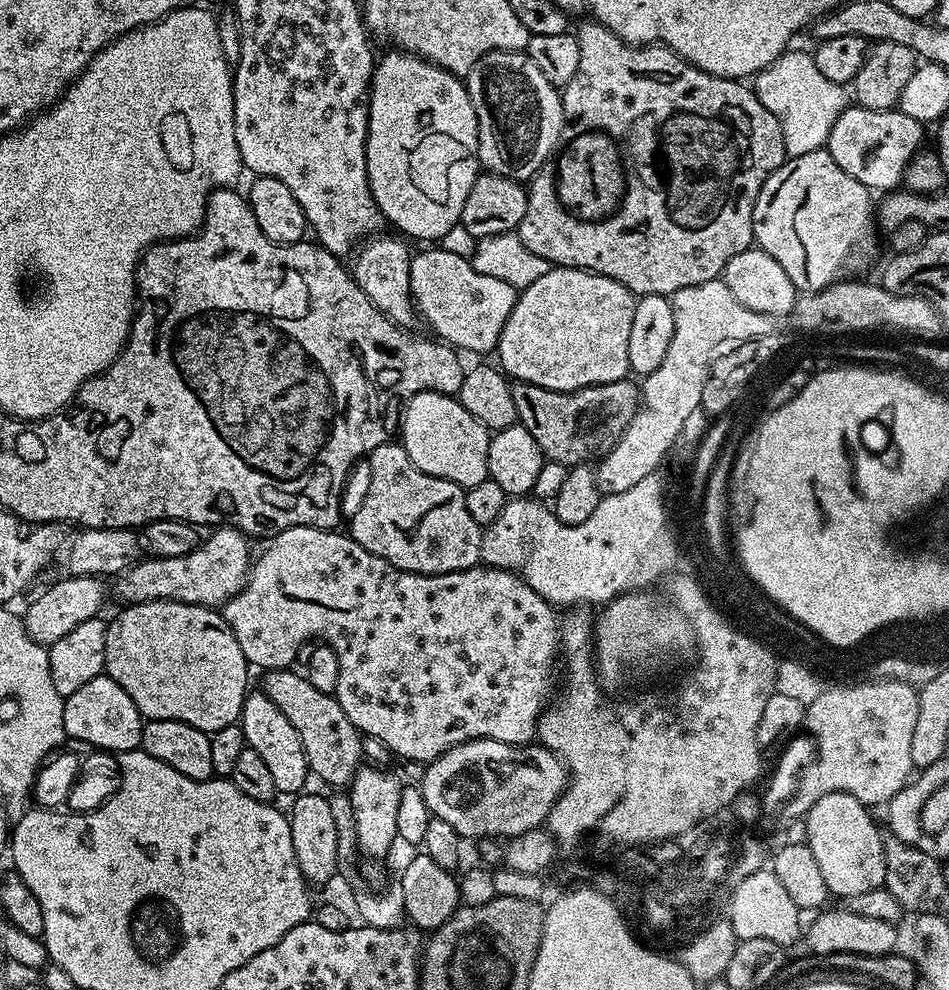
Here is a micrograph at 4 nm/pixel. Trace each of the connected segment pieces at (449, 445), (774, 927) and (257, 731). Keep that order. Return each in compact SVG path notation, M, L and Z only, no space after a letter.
M441 392L414 394L403 405L402 428L403 424L402 443L418 470L446 478L465 490L489 479L489 429L478 422L478 418L474 418L474 414L470 414L470 410L466 410L466 406L462 406L456 396L447 396Z
M757 870L747 873L743 882L734 890L732 903L728 905L727 919L732 921L737 941L770 938L770 942L791 946L802 936L800 916L802 909L794 906L790 894L786 894L776 875L771 870Z
M252 690L244 698L238 723L244 735L245 745L252 748L254 754L259 754L264 765L270 769L277 793L299 793L305 787L303 784L310 780L308 759L302 746L302 738L298 738L298 730L290 726L286 714L282 714L282 710L278 710L278 706L270 702L263 690Z

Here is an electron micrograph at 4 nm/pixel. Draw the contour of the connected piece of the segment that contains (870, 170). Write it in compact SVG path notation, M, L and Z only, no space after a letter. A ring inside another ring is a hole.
M849 106L840 113L838 122L834 122L826 150L850 178L858 178L858 182L869 190L887 194L903 185L910 158L925 147L924 128L921 121L899 110L866 110Z

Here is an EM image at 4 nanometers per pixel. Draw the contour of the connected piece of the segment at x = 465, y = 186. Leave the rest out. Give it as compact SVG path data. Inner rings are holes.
M388 51L392 52L375 61L368 94L368 137L364 157L370 190L378 210L389 225L397 228L393 228L397 233L413 236L416 240L428 240L424 242L440 242L452 227L459 225L470 186L474 186L482 172L478 154L478 118L461 77L413 52Z

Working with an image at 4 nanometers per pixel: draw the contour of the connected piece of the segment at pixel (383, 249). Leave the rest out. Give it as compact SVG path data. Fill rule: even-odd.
M377 234L359 245L355 253L356 261L350 264L352 279L368 295L370 302L378 306L382 314L386 314L395 324L408 330L413 327L412 323L418 320L416 306L412 303L410 274L408 273L410 251L408 252L407 246L403 244L405 241L399 235L384 235Z

